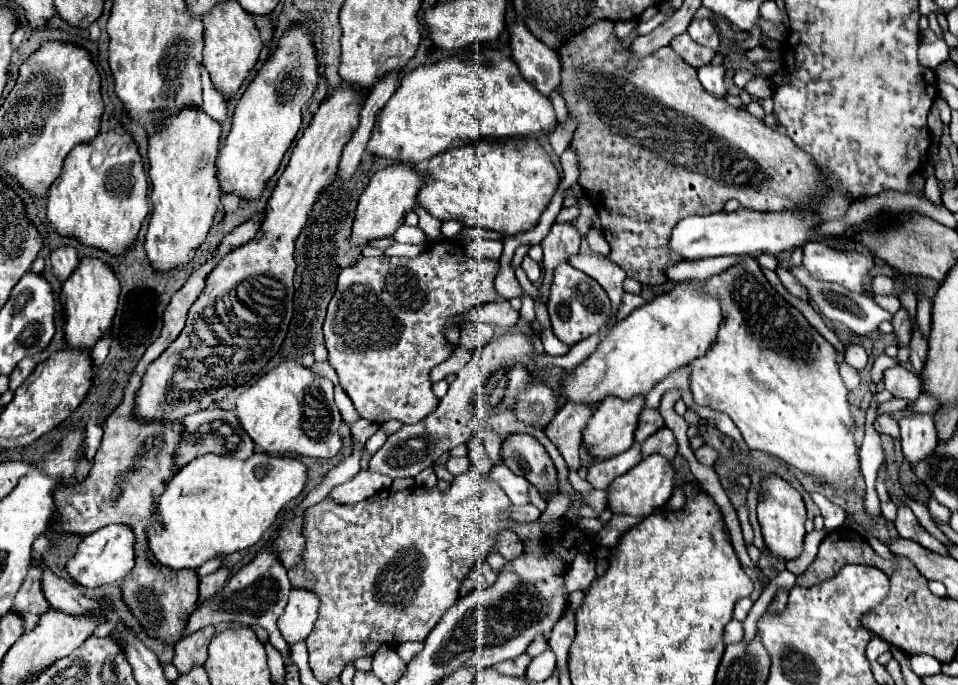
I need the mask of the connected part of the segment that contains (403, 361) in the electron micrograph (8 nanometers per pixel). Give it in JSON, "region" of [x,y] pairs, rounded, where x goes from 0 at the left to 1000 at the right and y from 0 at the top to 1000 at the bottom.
{"region":[[[476,352],[449,355],[436,375],[380,375],[374,384],[361,390],[353,401],[351,428],[342,445],[338,469],[338,504],[328,507],[330,524],[340,524],[351,539],[355,562],[367,582],[374,606],[388,618],[401,618],[415,612],[424,620],[441,615],[457,594],[457,582],[451,574],[447,553],[451,536],[466,527],[474,507],[463,492],[463,474],[470,463],[486,457],[499,445],[511,439],[524,439],[516,425],[516,404],[520,384],[511,378],[493,378],[484,372],[482,358]]]}

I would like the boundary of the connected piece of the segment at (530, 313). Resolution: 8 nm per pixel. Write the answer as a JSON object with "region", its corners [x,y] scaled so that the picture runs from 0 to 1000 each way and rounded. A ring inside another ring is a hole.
{"region":[[[545,431],[545,451],[543,451],[545,469],[557,469],[557,439],[553,431]]]}

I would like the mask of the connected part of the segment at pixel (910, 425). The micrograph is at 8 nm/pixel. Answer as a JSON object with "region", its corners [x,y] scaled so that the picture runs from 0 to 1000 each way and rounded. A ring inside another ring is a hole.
{"region":[[[950,603],[937,615],[942,635],[942,658],[950,679],[965,670],[969,661],[977,655],[979,632],[975,623],[973,606],[967,603]]]}

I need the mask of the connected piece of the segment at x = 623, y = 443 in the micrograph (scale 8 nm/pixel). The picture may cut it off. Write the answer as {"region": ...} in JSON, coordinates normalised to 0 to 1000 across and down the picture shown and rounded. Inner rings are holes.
{"region":[[[635,580],[628,588],[624,588],[622,603],[618,606],[618,615],[614,615],[614,623],[610,626],[610,650],[618,664],[626,667],[641,667],[651,658],[656,658],[662,647],[662,629],[668,612],[668,600],[672,600],[672,580],[662,580],[662,582],[645,582],[645,580]]]}

